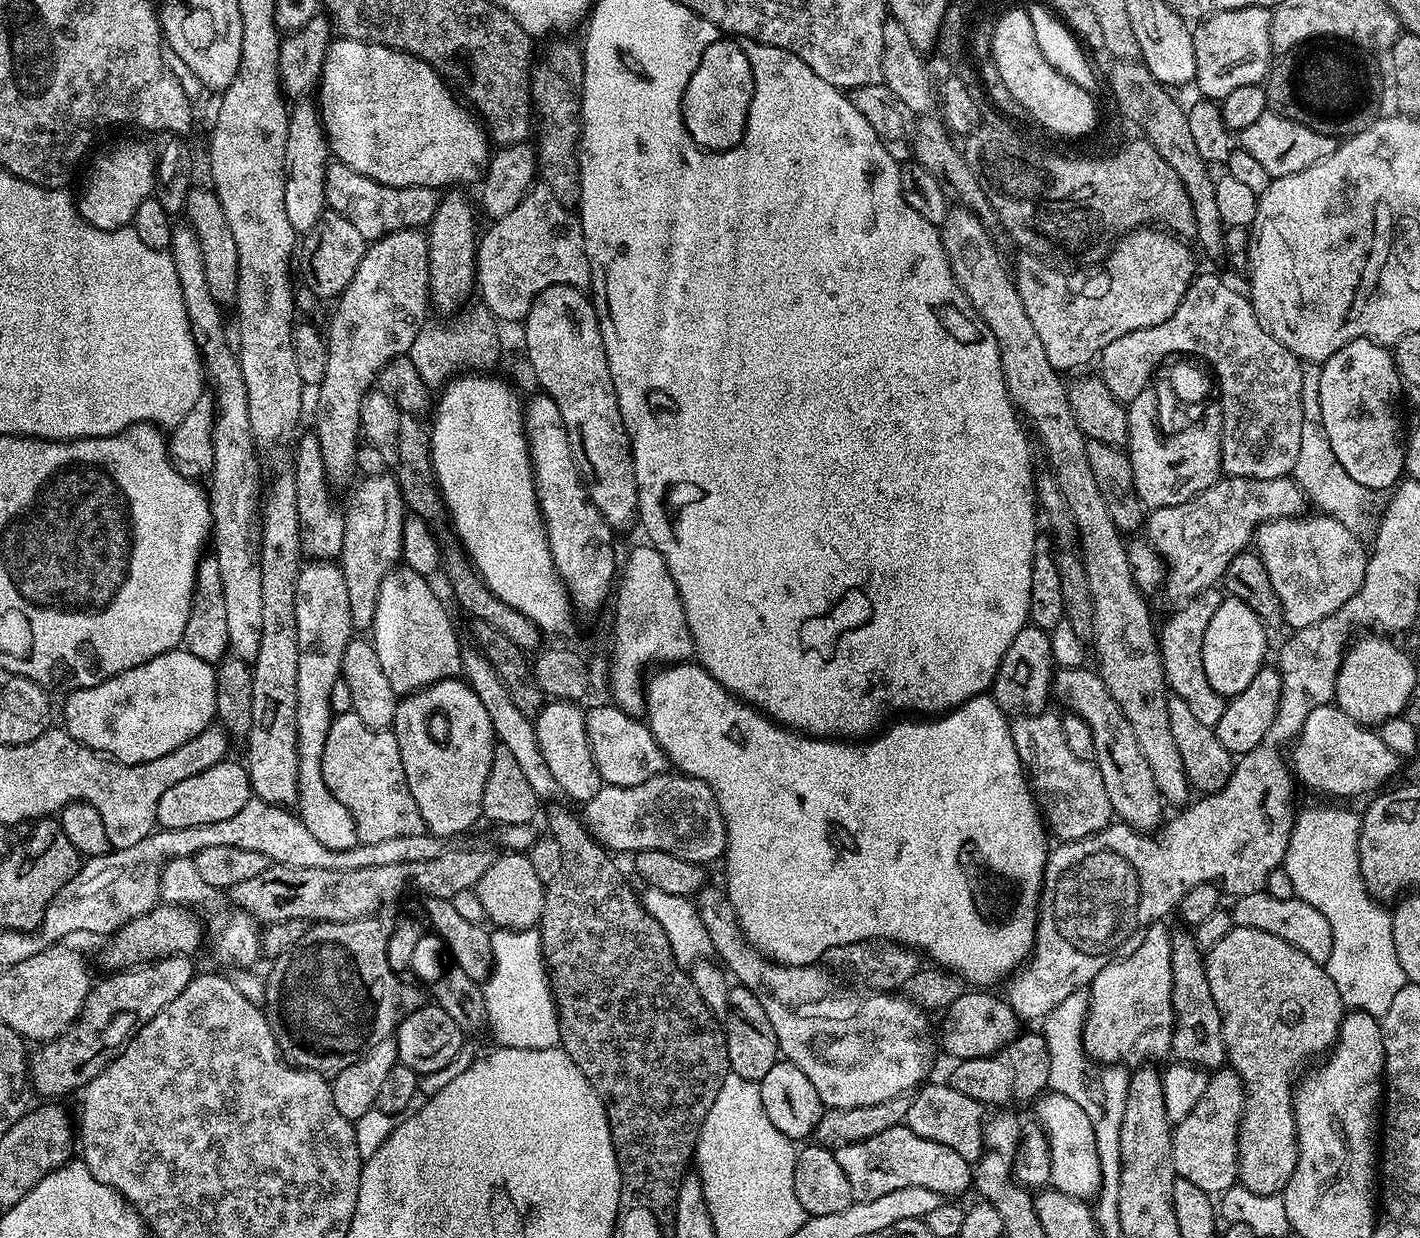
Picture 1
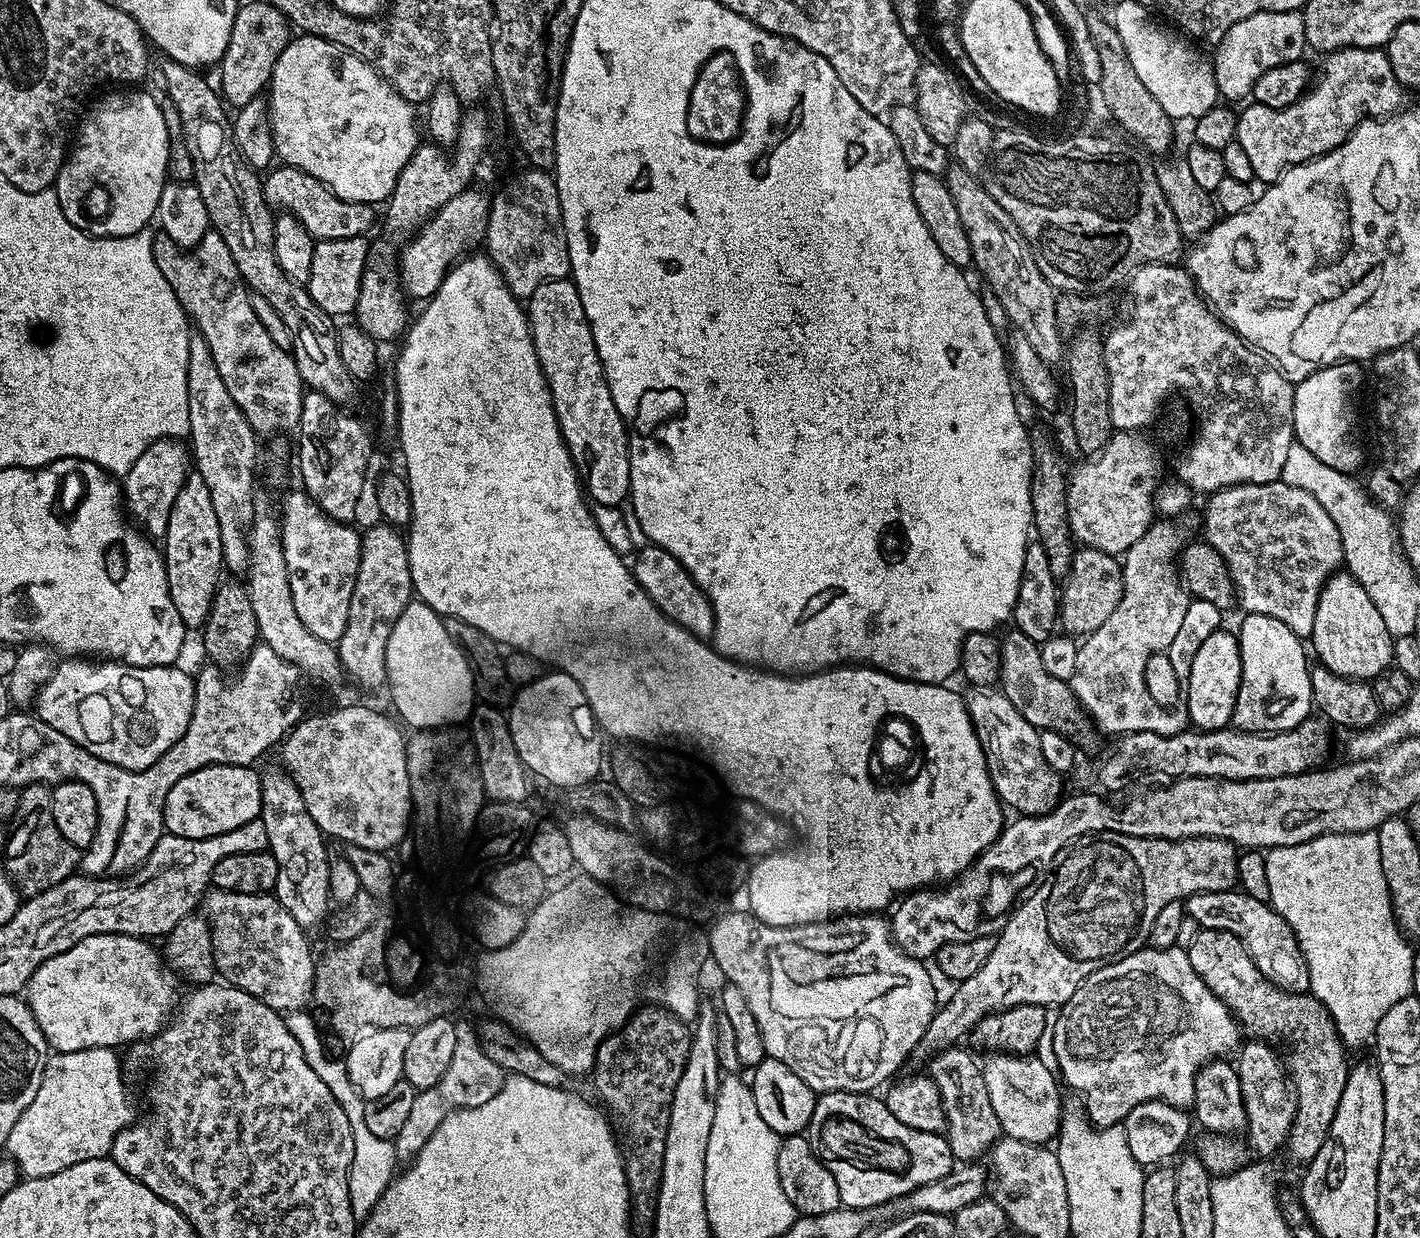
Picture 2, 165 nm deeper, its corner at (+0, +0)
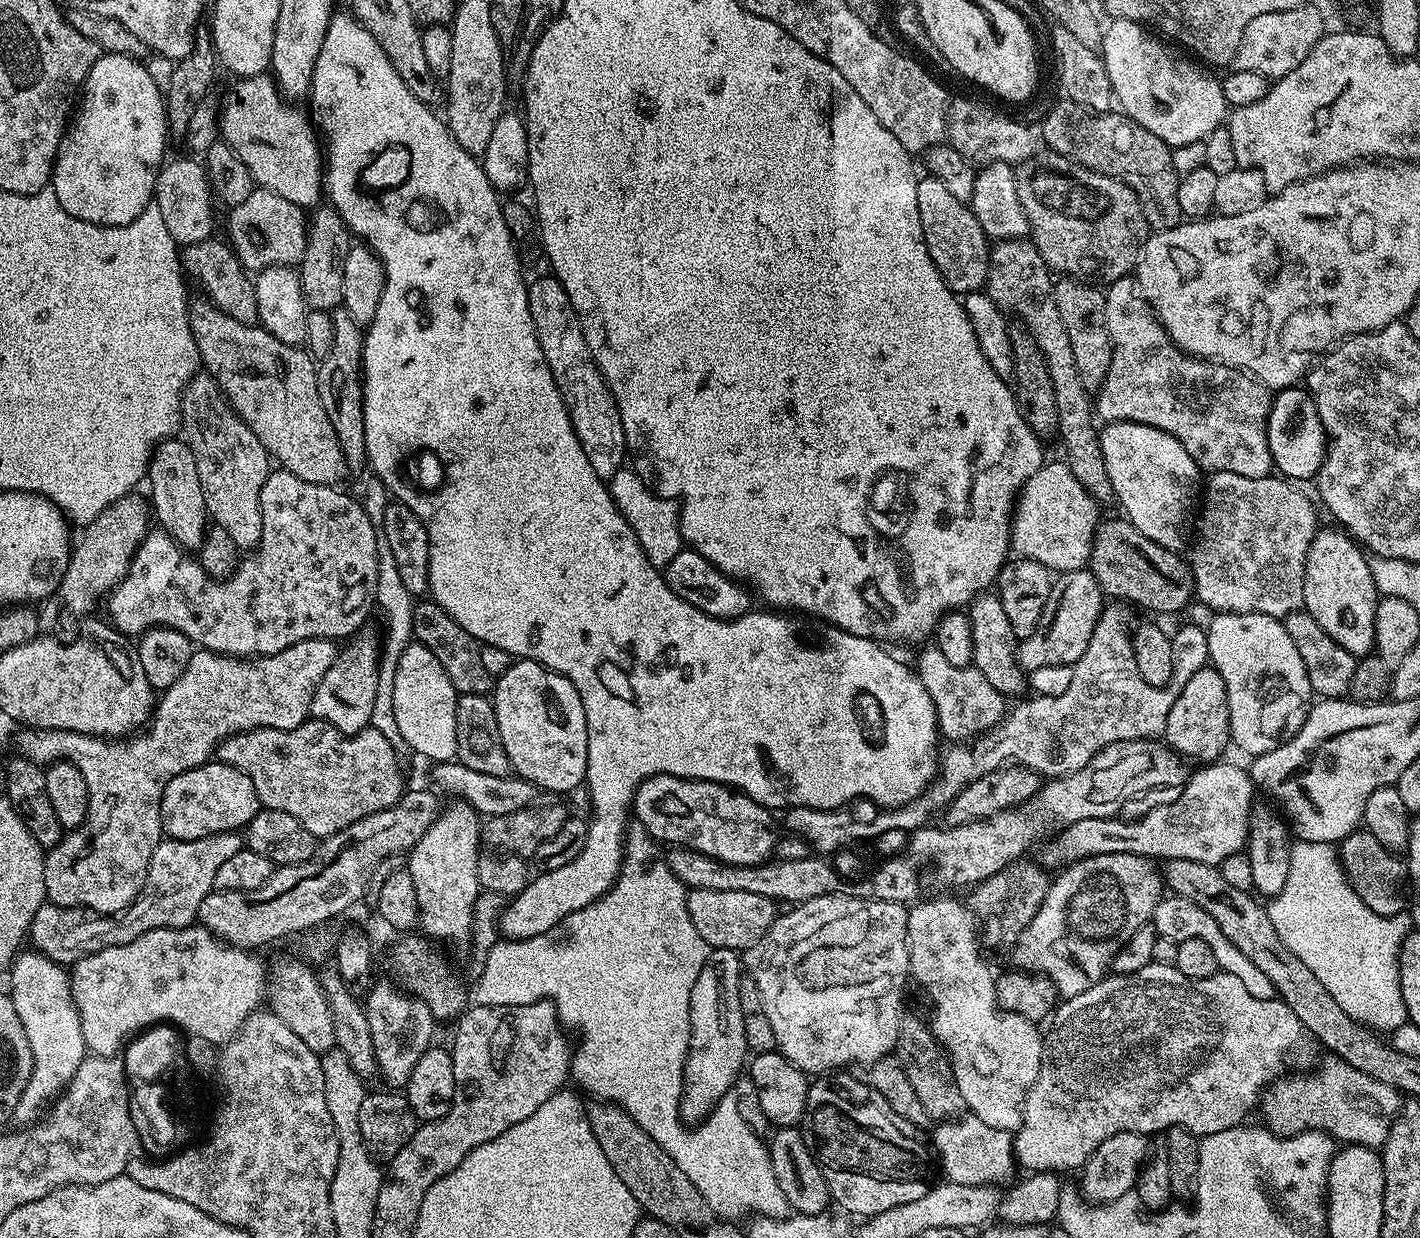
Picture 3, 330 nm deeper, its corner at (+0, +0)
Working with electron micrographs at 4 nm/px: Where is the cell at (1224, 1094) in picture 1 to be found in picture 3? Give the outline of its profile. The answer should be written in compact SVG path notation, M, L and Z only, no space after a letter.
M1328 1058L1317 1072L1308 1072L1305 1076L1281 1075L1264 1089L1262 1112L1269 1132L1275 1136L1293 1136L1299 1132L1319 1130L1331 1134L1337 1141L1345 1145L1361 1144L1367 1148L1383 1149L1392 1123L1400 1115L1402 1096L1394 1086L1386 1082L1378 1082L1378 1078L1370 1078L1370 1074L1362 1074L1362 1070L1354 1070L1344 1060Z

